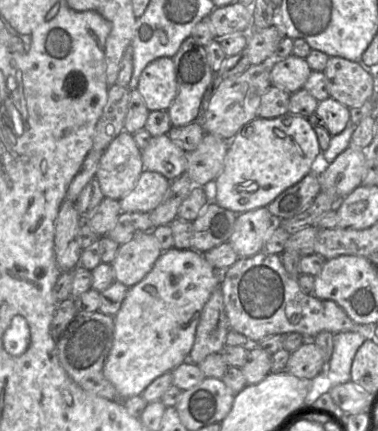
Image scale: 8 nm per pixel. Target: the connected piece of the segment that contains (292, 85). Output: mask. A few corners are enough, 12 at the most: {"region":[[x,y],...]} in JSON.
{"region":[[291,54],[269,63],[271,85],[294,93],[312,69]]}

